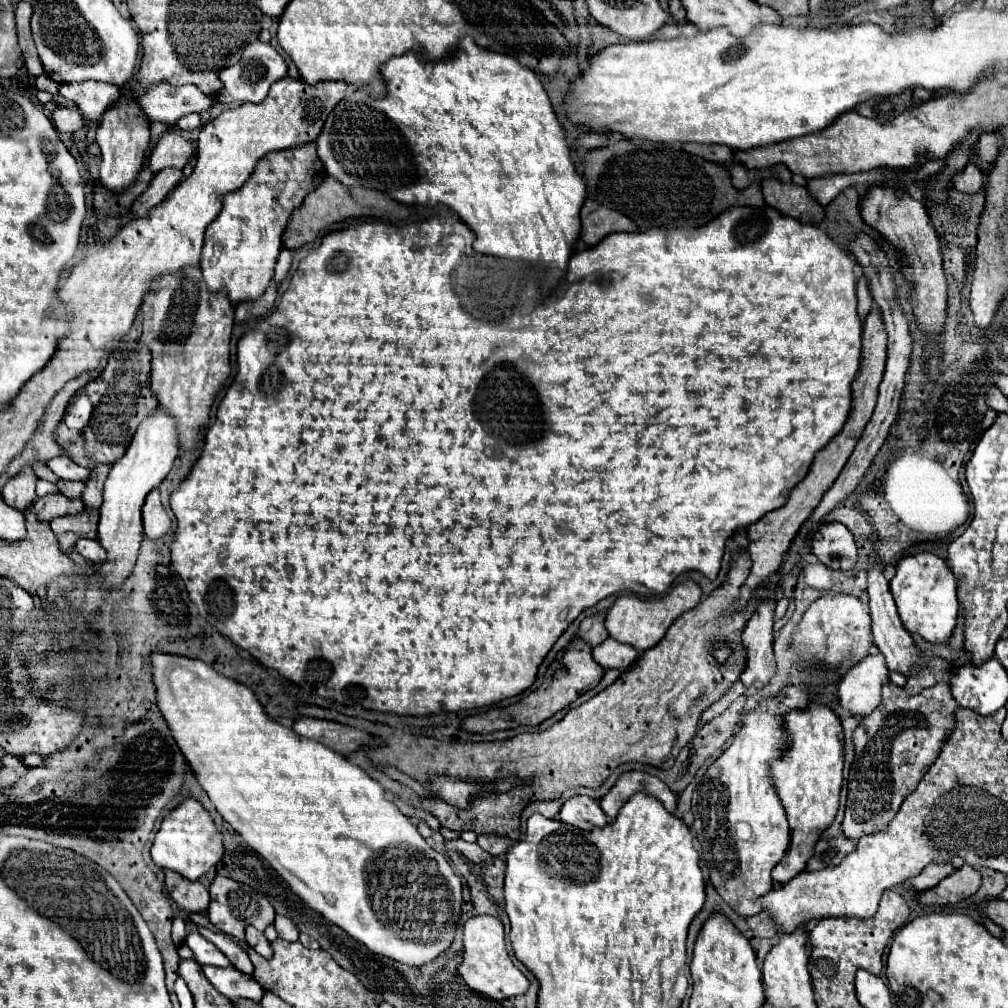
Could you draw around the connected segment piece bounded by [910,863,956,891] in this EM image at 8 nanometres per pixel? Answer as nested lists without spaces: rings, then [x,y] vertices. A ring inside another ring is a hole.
[[[932,863],[928,867],[924,867],[924,871],[920,875],[916,875],[914,879],[910,879],[912,887],[916,891],[926,891],[926,889],[932,889],[934,885],[938,885],[940,879],[948,877],[950,873],[954,873],[956,867],[954,865],[940,865],[940,863]]]

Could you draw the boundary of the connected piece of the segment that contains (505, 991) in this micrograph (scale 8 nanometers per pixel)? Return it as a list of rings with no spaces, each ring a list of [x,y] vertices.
[[[478,915],[464,923],[464,953],[462,953],[462,963],[458,967],[458,973],[470,989],[496,1001],[522,995],[530,985],[526,975],[518,971],[518,967],[510,961],[504,943],[504,927],[500,919],[490,915]]]

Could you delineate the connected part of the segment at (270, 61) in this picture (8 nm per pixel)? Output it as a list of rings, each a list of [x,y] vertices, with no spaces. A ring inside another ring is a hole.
[[[262,41],[248,43],[240,55],[240,61],[218,73],[218,77],[222,81],[222,91],[220,91],[218,101],[220,103],[234,103],[234,101],[260,103],[268,95],[270,85],[280,81],[286,75],[286,71],[288,71],[288,67],[286,67],[284,59],[280,57],[280,53],[270,43],[262,43]]]

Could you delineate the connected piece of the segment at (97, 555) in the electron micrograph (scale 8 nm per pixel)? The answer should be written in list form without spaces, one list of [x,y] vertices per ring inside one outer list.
[[[80,539],[80,541],[76,541],[74,549],[90,563],[100,563],[106,559],[106,551],[100,547],[100,543],[96,539]]]

